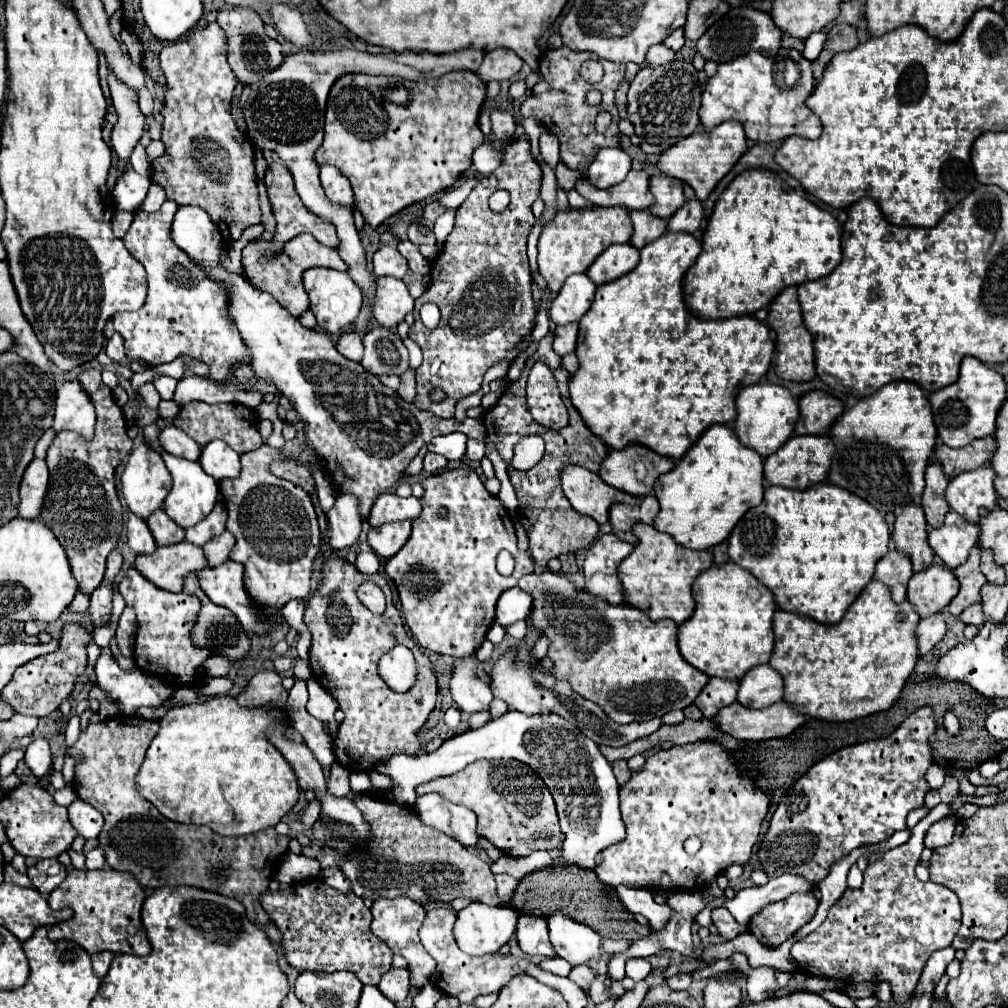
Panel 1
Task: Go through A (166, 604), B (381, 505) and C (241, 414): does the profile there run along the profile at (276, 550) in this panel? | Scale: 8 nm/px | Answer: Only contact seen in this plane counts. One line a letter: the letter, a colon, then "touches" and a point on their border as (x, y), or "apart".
A: apart
B: apart
C: touches (252, 449)

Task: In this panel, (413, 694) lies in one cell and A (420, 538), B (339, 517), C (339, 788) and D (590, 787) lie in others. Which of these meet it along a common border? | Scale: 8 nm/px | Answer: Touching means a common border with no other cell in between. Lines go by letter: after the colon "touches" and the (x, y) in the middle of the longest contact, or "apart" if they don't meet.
A: touches (407, 631)
B: touches (330, 549)
C: touches (342, 766)
D: touches (394, 755)

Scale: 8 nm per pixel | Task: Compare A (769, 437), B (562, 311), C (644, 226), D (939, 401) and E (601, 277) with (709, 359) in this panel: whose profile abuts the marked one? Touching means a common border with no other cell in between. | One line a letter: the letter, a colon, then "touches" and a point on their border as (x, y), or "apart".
A: touches (736, 397)
B: touches (591, 305)
C: touches (653, 240)
D: apart
E: touches (624, 273)

